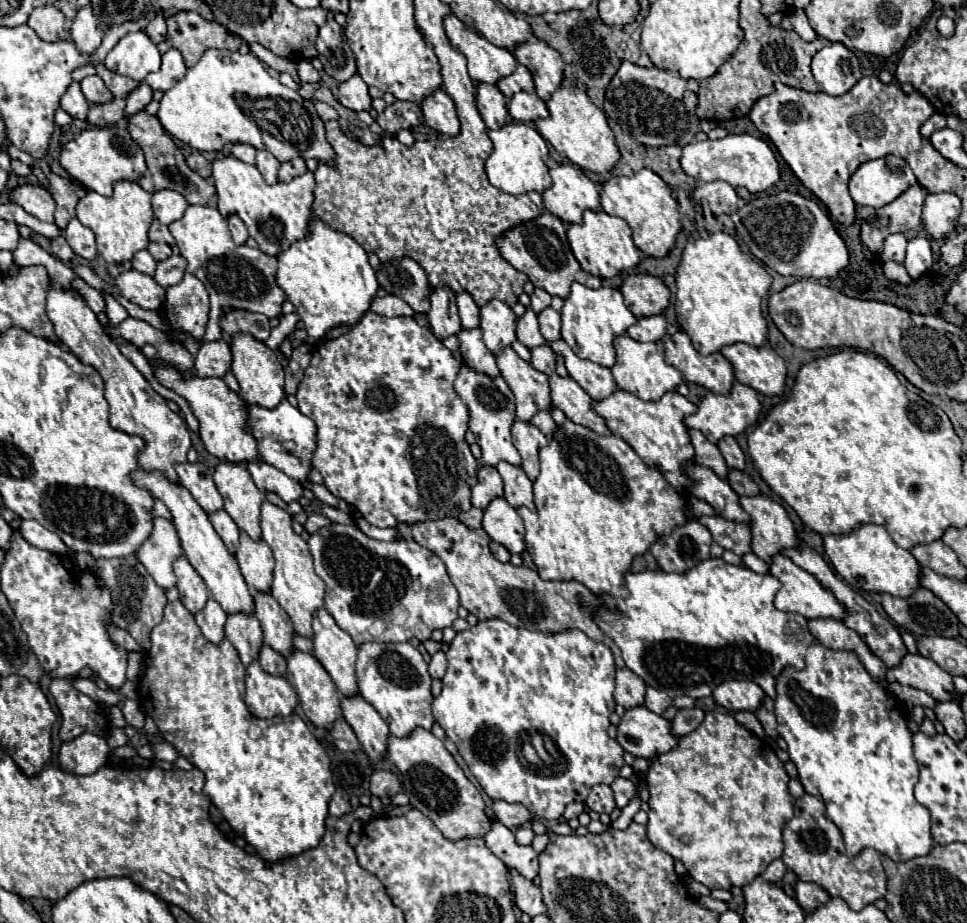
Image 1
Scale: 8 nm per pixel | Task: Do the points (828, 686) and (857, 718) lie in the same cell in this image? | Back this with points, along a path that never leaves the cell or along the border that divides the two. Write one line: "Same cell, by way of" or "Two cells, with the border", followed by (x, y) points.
Same cell, by way of (850, 702)

